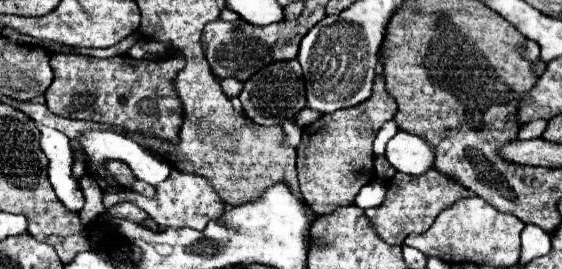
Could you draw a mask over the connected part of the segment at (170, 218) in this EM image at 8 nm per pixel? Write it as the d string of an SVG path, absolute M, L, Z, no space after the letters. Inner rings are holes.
M173 168L171 176L163 184L159 184L159 188L155 188L155 198L143 198L141 194L135 194L131 190L113 192L113 194L105 192L105 196L103 196L105 208L115 206L115 202L133 202L133 204L137 204L161 228L189 226L193 230L203 230L207 226L207 222L211 222L211 220L221 222L223 212L227 210L227 204L217 196L217 192L213 190L213 184L207 178L197 176L197 174L185 174L185 172L179 172L177 168Z

